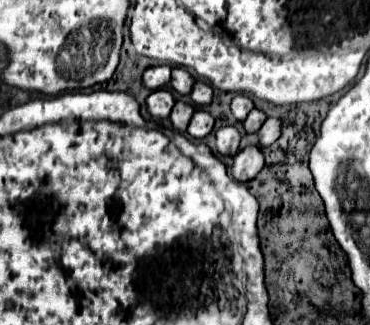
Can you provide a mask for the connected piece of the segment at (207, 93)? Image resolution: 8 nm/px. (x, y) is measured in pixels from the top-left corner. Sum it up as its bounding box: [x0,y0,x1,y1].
[189,81,213,105]

